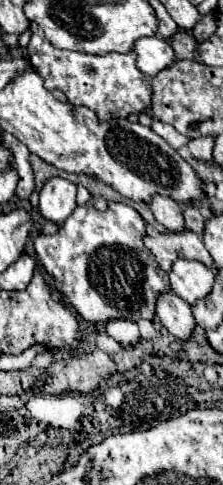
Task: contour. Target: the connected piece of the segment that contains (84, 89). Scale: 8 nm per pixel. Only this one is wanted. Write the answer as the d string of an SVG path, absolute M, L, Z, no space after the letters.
M31 22L29 30L33 32L33 36L27 46L27 54L43 78L47 90L63 90L71 104L91 108L99 116L99 120L141 114L151 104L151 84L147 76L135 66L135 52L91 56L81 52L59 50L45 38L43 30L35 22Z

